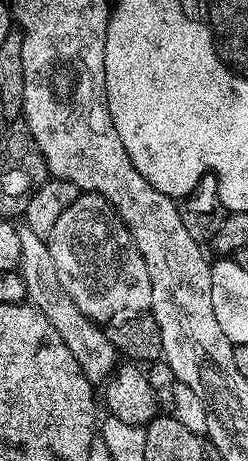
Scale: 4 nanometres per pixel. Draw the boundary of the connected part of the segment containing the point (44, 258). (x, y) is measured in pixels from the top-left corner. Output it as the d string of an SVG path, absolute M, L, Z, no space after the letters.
M25 224L20 225L18 231L21 238L21 260L17 272L22 276L27 289L26 301L40 310L45 320L53 324L53 328L57 328L57 336L65 340L65 348L73 352L73 360L77 360L81 372L88 376L94 375L95 365L99 362L99 354L95 349L107 342L106 329L102 325L95 326L99 324L83 314L77 304L73 304L73 300L57 280L57 264L53 264L53 256L45 239L29 232Z

